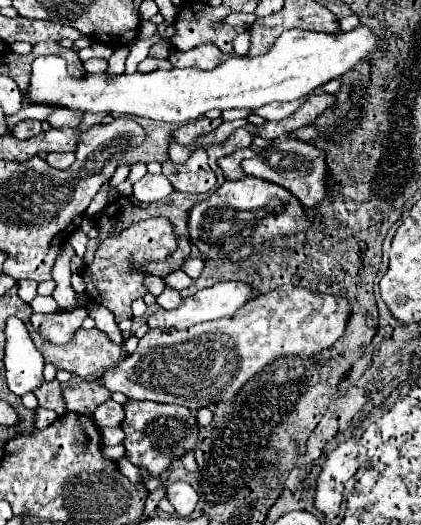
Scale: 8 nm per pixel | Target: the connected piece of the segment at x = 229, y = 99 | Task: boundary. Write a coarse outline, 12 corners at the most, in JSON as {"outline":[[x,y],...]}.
{"outline":[[371,29],[285,31],[211,71],[73,79],[37,57],[25,101],[193,121],[293,101],[377,49]]}

